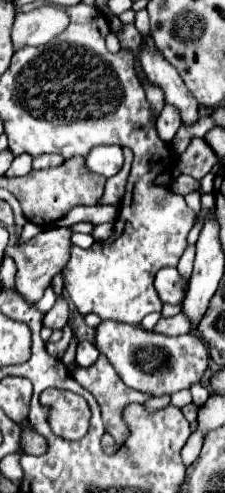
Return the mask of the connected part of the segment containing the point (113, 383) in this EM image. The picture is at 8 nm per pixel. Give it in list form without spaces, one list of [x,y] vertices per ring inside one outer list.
[[[99,356],[97,362],[91,364],[89,368],[81,368],[81,366],[75,368],[75,370],[73,370],[73,378],[75,378],[85,390],[89,390],[89,392],[95,396],[95,400],[99,402],[99,408],[101,408],[101,416],[103,416],[105,430],[115,438],[117,444],[123,444],[123,442],[127,440],[127,436],[129,436],[129,428],[127,428],[127,424],[125,424],[125,420],[123,420],[123,410],[125,410],[131,402],[137,402],[137,404],[147,402],[149,396],[147,396],[147,394],[141,394],[141,392],[137,392],[137,390],[129,388],[129,386],[125,386],[125,384],[119,380],[115,368],[109,364],[109,360],[105,360],[105,356]]]

